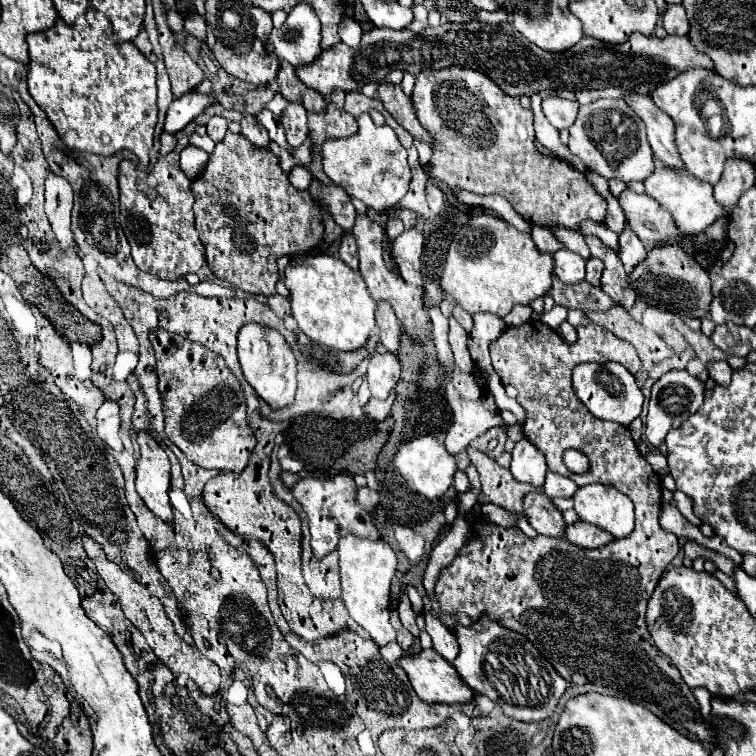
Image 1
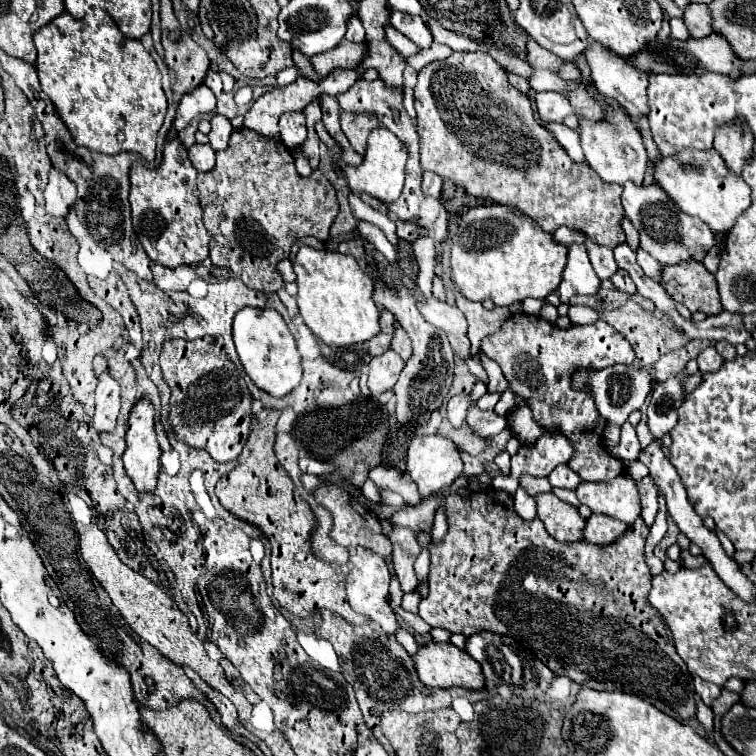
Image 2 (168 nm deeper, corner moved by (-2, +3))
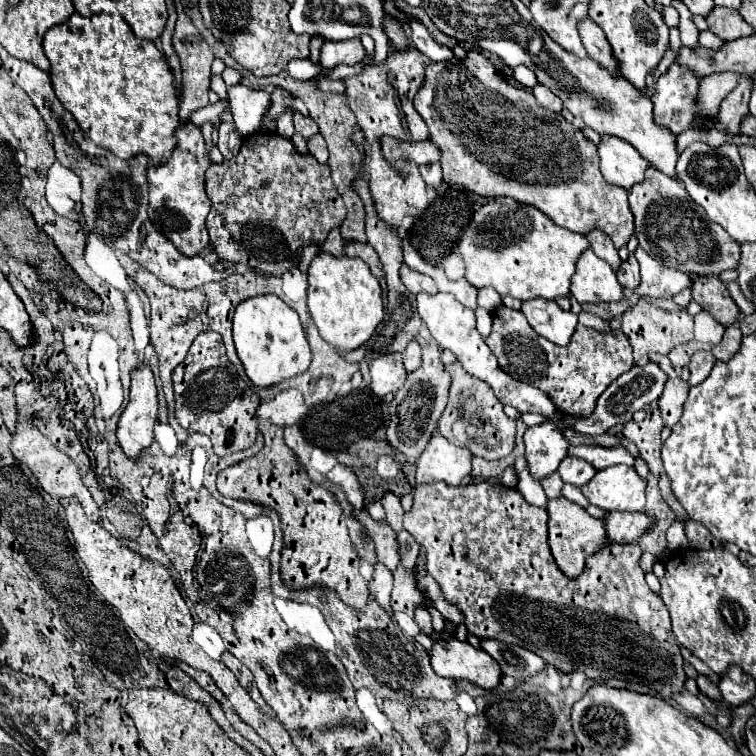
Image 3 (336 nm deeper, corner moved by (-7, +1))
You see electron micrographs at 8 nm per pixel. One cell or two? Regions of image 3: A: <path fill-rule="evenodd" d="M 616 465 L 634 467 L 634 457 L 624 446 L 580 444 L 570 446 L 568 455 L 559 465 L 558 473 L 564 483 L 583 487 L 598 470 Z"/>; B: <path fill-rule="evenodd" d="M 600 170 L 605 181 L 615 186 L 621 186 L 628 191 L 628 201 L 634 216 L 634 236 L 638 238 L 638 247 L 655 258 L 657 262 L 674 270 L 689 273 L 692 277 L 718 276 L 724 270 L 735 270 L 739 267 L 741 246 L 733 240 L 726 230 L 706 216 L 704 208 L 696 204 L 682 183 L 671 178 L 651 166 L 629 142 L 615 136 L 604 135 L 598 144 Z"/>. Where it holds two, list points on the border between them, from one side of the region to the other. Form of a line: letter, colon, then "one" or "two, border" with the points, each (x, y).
A: two, border (567, 455), (585, 459), (597, 470)
B: two, border (650, 165), (646, 168), (642, 180), (635, 183), (628, 191)

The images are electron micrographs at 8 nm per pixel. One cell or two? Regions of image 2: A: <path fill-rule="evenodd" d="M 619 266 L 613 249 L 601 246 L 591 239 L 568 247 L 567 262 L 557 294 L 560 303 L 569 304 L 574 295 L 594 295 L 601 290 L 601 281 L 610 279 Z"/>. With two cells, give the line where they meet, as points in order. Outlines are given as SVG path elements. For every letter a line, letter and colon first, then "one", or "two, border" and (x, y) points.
A: two, border (585, 243), (588, 259), (595, 274), (601, 280)

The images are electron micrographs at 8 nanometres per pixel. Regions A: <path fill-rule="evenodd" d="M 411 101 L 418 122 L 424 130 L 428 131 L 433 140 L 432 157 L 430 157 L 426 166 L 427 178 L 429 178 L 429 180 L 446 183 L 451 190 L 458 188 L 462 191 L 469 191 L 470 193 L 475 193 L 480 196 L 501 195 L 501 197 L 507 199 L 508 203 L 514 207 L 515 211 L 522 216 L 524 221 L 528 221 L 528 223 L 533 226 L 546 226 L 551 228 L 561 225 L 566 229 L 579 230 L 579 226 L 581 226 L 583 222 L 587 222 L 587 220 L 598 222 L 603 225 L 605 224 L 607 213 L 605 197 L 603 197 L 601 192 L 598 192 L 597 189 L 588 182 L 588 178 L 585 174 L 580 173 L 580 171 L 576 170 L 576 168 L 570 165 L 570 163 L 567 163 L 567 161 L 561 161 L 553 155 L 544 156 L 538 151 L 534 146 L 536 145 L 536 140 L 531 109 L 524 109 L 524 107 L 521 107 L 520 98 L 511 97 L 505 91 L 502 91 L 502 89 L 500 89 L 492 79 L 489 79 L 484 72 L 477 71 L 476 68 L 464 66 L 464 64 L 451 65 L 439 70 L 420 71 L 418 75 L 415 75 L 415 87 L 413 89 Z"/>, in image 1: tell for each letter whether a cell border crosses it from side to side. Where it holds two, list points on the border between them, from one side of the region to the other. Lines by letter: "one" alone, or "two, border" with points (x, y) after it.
A: one

